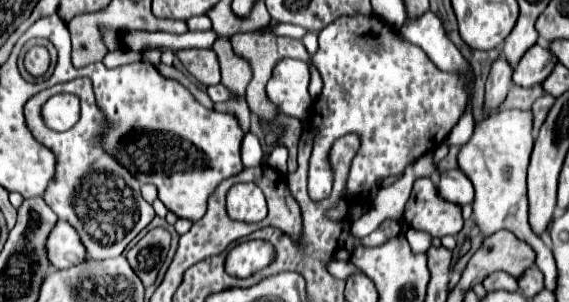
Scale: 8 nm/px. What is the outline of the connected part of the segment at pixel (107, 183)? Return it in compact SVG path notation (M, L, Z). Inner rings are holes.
M81 77L37 93L25 105L25 119L33 137L55 155L55 175L43 193L43 201L59 219L75 227L83 239L83 245L87 247L87 257L105 259L121 255L131 239L135 239L139 231L151 223L155 211L141 197L139 181L99 145L99 137L105 127L105 115L97 107L91 81L87 77ZM55 93L75 93L81 99L81 119L65 133L49 129L41 117L43 103Z

